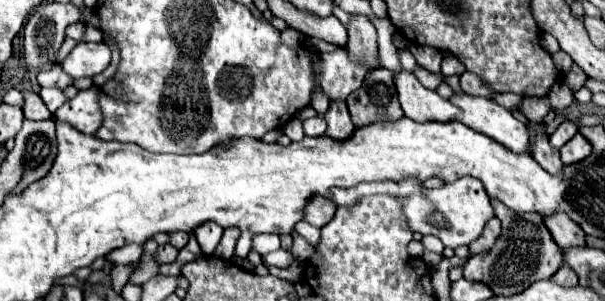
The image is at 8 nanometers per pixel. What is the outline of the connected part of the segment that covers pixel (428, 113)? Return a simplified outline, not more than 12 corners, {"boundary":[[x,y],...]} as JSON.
{"boundary":[[393,72],[399,104],[417,122],[451,122],[449,100],[417,84],[413,72]]}

